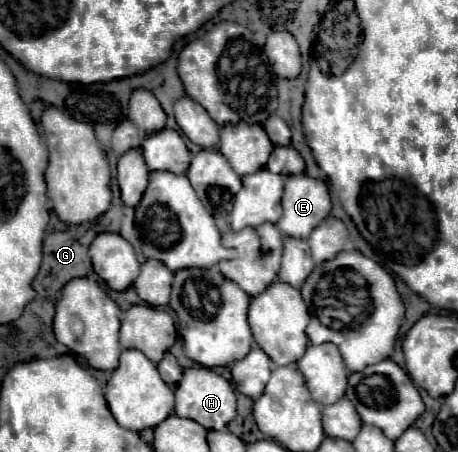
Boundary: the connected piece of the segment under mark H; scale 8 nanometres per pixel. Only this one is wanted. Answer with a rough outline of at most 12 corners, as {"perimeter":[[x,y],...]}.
{"perimeter":[[185,368],[175,414],[207,430],[237,416],[231,384],[209,368]]}

